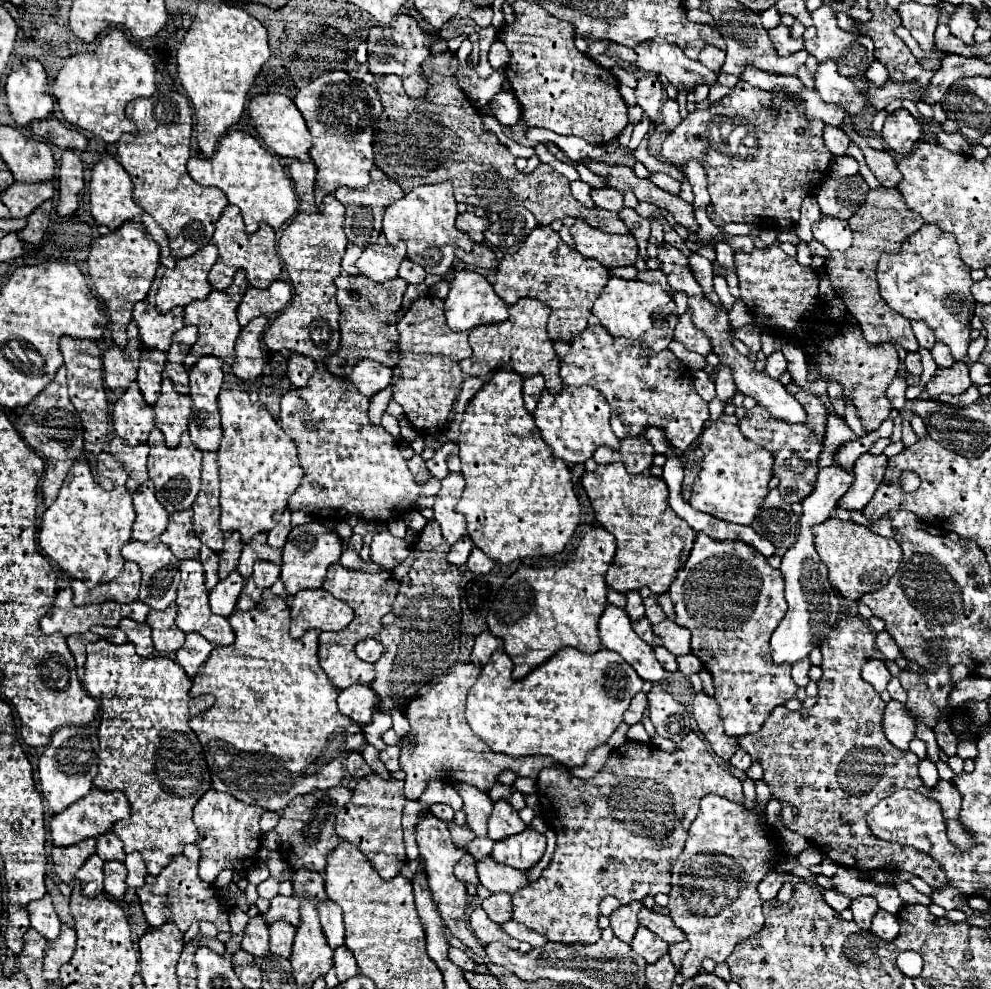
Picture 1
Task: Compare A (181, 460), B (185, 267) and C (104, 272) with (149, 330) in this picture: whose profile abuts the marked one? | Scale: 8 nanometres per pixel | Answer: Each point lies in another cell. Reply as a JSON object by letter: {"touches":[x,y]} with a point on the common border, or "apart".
{"A":"apart","B":{"touches":[162,312]},"C":{"touches":[133,308]}}

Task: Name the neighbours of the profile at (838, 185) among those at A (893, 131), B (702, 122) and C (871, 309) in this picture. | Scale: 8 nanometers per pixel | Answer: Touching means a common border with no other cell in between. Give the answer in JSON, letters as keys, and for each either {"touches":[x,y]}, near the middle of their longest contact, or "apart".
{"A":"apart","B":{"touches":[818,184]},"C":{"touches":[860,206]}}

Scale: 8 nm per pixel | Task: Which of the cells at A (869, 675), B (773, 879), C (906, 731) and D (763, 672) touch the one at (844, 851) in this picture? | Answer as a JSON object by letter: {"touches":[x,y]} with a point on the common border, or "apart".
{"A":{"touches":[865,680]},"B":"apart","C":{"touches":[885,735]},"D":{"touches":[763,723]}}

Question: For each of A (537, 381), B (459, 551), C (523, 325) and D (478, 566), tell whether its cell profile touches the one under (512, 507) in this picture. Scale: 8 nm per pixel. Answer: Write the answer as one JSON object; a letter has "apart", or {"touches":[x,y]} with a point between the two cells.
{"A":{"touches":[523,399]},"B":{"touches":[470,539]},"C":{"touches":[511,370]},"D":{"touches":[485,553]}}

